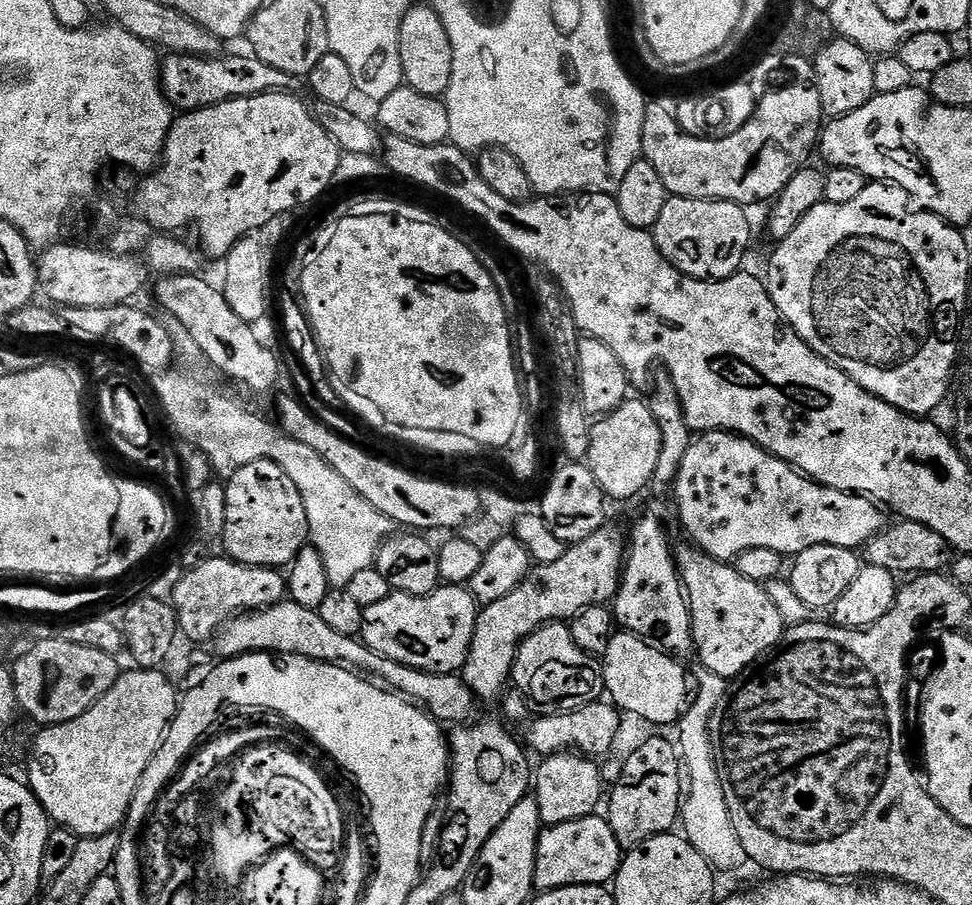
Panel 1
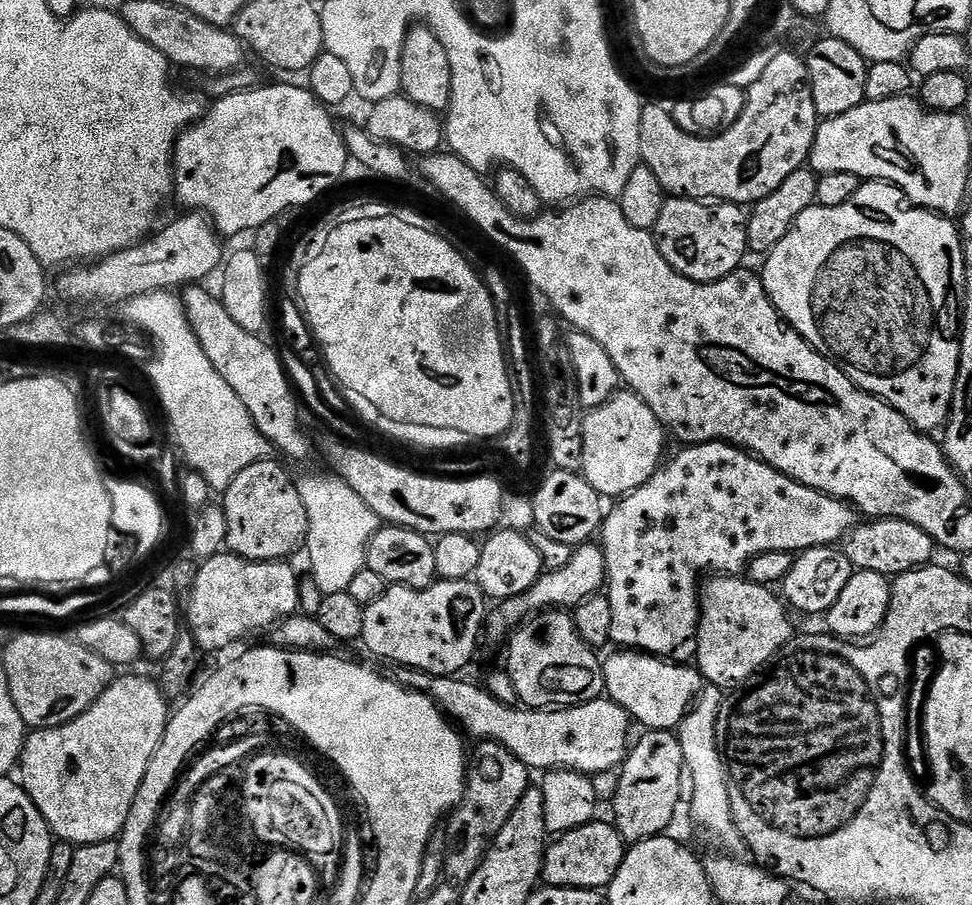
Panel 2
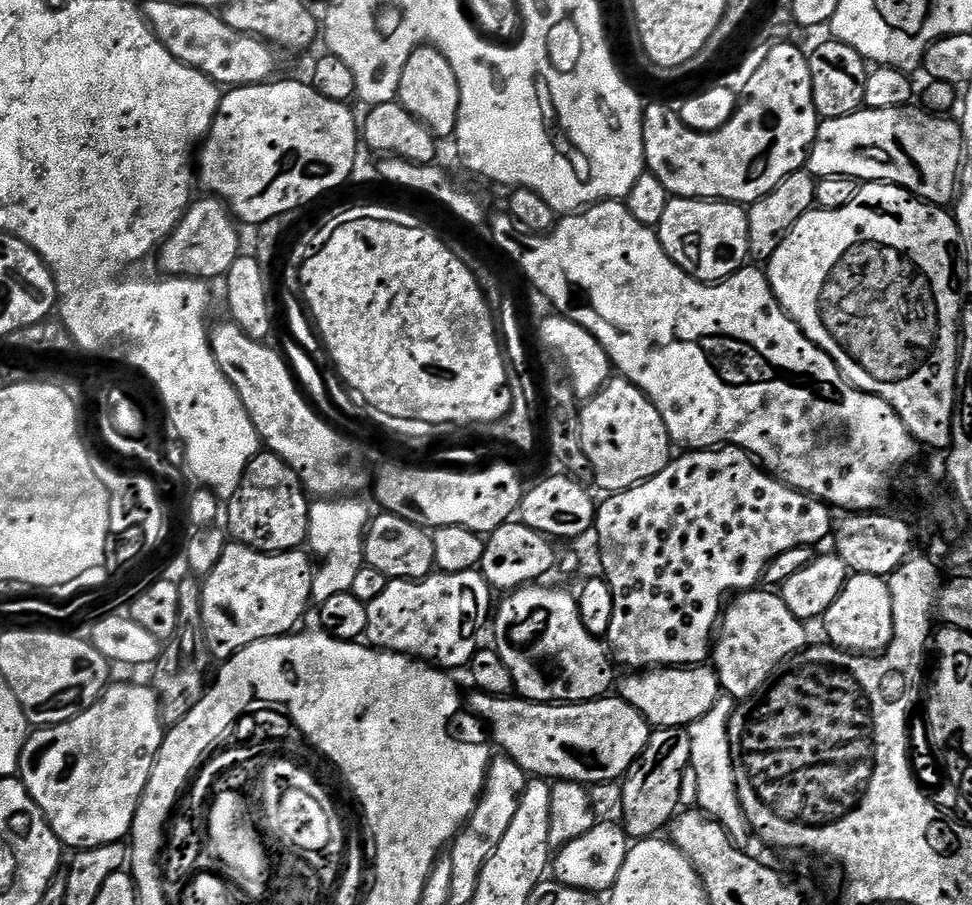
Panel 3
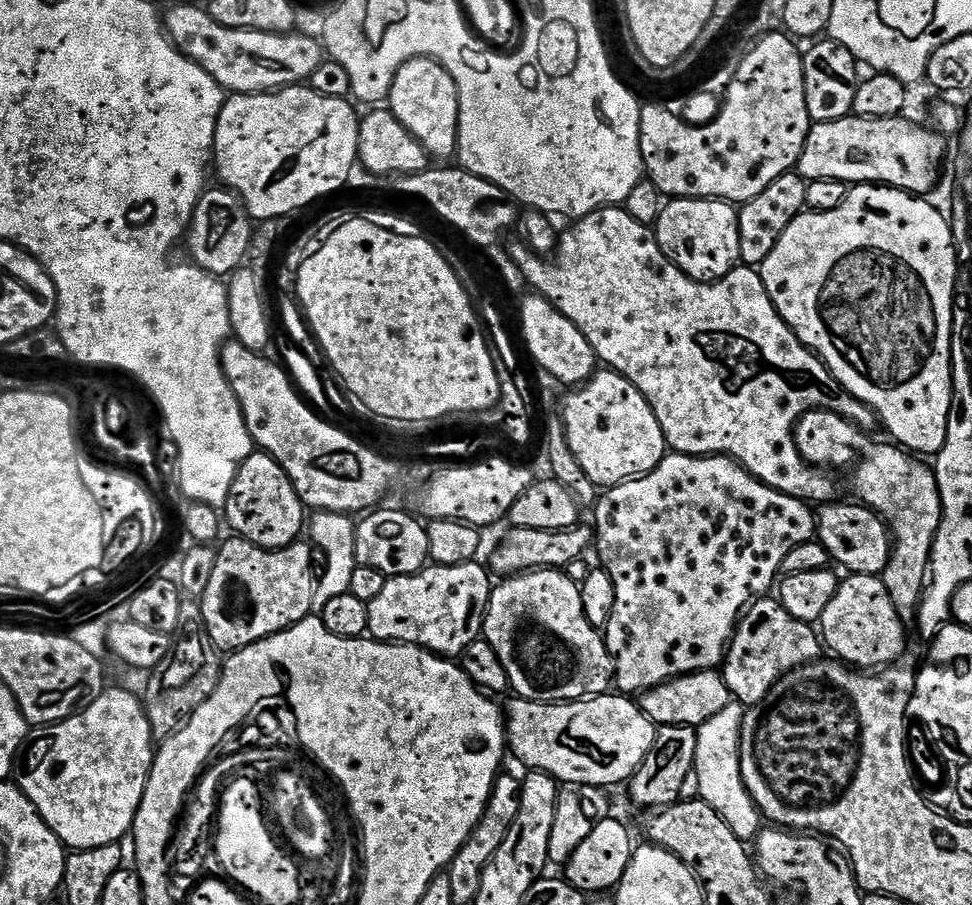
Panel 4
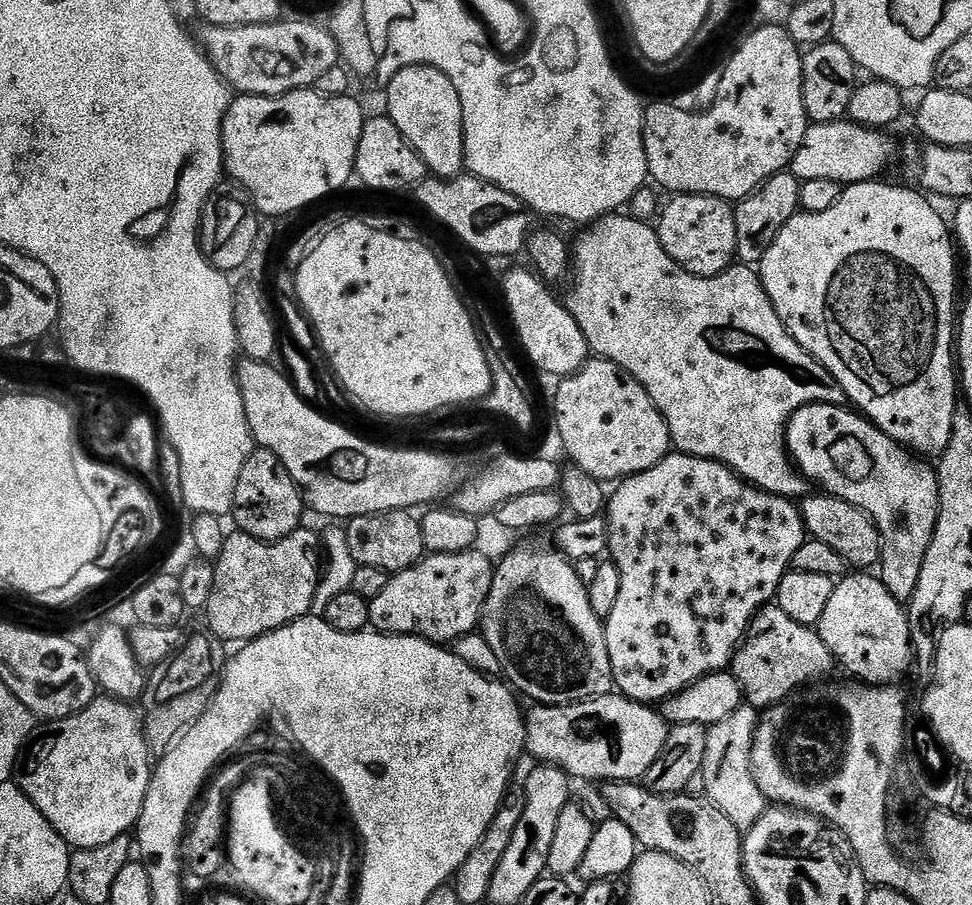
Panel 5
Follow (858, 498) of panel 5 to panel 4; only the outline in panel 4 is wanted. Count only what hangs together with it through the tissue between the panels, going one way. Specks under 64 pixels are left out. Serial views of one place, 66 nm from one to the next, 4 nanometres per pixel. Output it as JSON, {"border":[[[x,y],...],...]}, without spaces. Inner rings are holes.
{"border":[[[819,410],[808,412],[796,421],[796,445],[802,458],[809,464],[825,470],[844,468],[847,464],[860,464],[852,472],[852,488],[856,491],[855,499],[865,508],[871,508],[888,525],[888,531],[893,539],[892,556],[888,560],[886,570],[882,573],[882,579],[888,585],[888,592],[892,596],[892,601],[901,620],[911,622],[911,620],[915,621],[918,616],[920,598],[924,595],[926,577],[930,572],[932,543],[942,518],[942,502],[940,501],[938,482],[935,471],[929,465],[927,468],[924,465],[927,463],[923,459],[917,458],[913,453],[895,443],[879,444],[878,441],[871,440],[868,436],[871,435],[860,425],[833,412]]]}

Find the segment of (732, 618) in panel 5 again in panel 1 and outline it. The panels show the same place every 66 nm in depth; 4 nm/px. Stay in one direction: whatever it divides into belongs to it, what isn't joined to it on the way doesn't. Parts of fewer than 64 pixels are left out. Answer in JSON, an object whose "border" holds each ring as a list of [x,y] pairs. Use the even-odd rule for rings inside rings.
{"border":[[[706,432],[697,435],[693,439],[690,450],[686,450],[686,458],[682,458],[682,470],[678,470],[678,478],[674,485],[674,497],[676,496],[676,512],[680,515],[680,524],[688,531],[687,539],[708,556],[716,560],[725,562],[735,561],[737,556],[742,555],[746,550],[774,550],[785,558],[795,558],[802,550],[810,550],[810,546],[819,544],[829,544],[830,546],[842,546],[853,550],[863,549],[865,544],[871,542],[873,538],[886,527],[886,512],[875,500],[868,499],[867,496],[856,496],[853,492],[843,492],[822,486],[817,480],[811,480],[804,476],[797,468],[791,468],[782,458],[767,452],[762,446],[758,446],[754,441],[747,440],[745,436],[738,436],[734,432]],[[644,516],[632,528],[626,548],[624,570],[620,574],[620,589],[614,601],[614,619],[623,631],[633,632],[651,642],[661,652],[684,658],[693,651],[692,619],[688,597],[680,582],[673,545],[668,545],[664,528],[652,516]]]}

